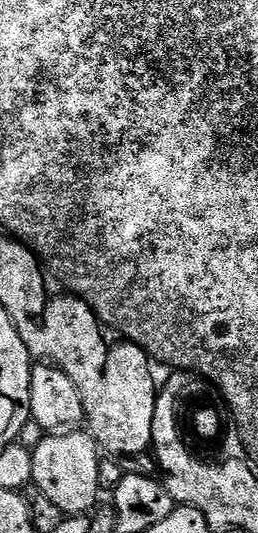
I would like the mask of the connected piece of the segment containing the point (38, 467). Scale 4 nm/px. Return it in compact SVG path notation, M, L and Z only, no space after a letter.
M67 431L62 435L44 436L43 442L33 451L34 488L39 489L45 495L49 495L49 499L53 499L53 503L57 503L57 507L64 515L83 515L94 510L97 505L95 500L101 496L99 488L100 450L86 432L83 432L84 434L79 432L83 431Z

